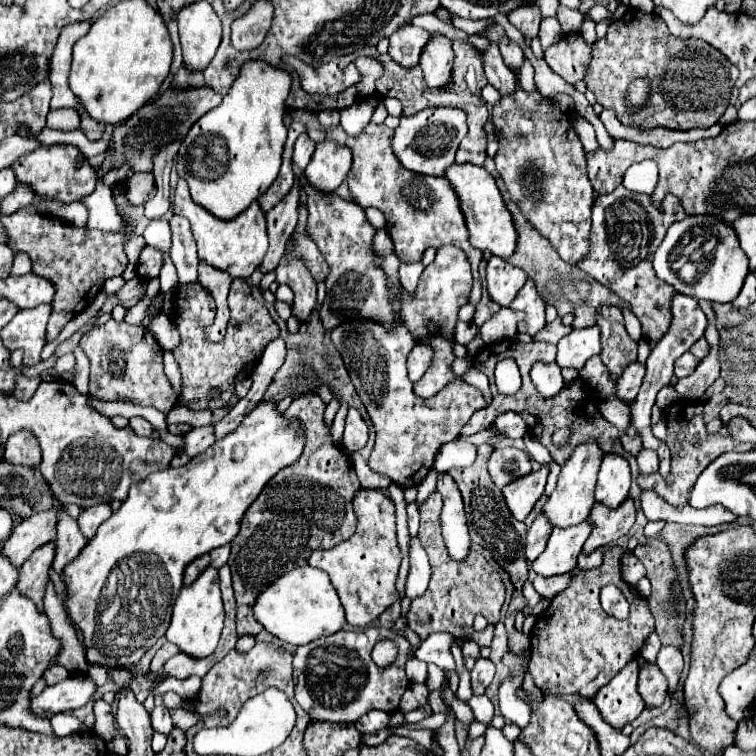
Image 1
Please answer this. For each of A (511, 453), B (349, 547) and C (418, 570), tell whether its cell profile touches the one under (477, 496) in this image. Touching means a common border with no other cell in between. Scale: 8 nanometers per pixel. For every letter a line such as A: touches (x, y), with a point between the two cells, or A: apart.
A: touches (489, 473)
B: apart
C: apart

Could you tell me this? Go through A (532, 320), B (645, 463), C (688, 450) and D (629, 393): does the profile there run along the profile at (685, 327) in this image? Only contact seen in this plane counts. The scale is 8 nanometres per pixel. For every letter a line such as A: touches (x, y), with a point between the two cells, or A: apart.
A: apart
B: touches (655, 454)
C: touches (669, 452)
D: touches (640, 384)

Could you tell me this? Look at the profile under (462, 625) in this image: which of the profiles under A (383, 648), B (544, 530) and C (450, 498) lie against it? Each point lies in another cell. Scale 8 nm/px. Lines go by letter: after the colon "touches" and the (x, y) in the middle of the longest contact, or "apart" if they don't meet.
A: apart
B: apart
C: touches (442, 534)

